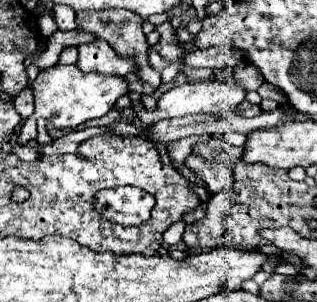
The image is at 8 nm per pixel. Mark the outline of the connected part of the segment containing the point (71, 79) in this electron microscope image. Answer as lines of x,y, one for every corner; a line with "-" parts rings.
55,65
39,71
31,89
35,97
35,119
47,119
55,129
75,129
89,119
103,117
109,109
113,109
115,101
129,91
123,77
83,73
77,65

